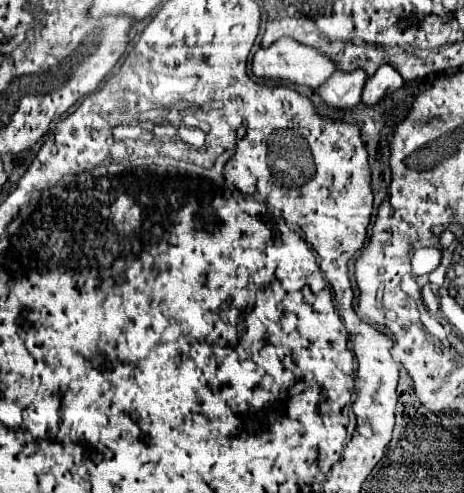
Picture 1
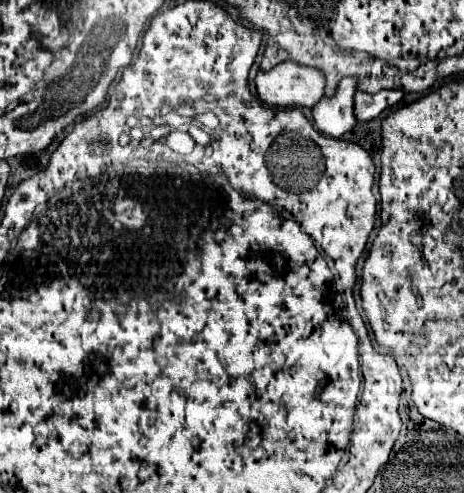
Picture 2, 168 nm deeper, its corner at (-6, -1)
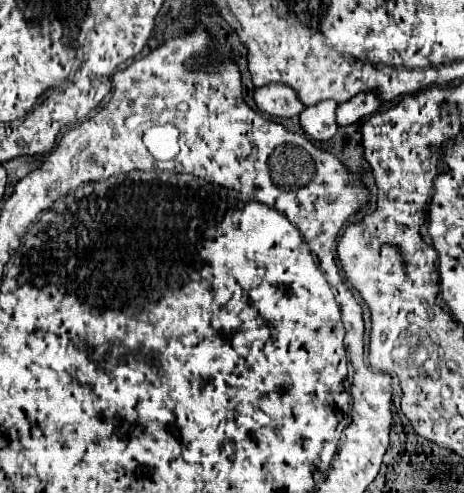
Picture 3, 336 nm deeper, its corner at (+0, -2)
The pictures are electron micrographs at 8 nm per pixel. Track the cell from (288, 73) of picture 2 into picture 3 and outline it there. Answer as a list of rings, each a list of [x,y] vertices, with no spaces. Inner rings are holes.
[[[269,83],[265,87],[257,87],[253,99],[259,111],[277,117],[295,117],[305,109],[305,105],[297,99],[297,93],[283,83]]]

